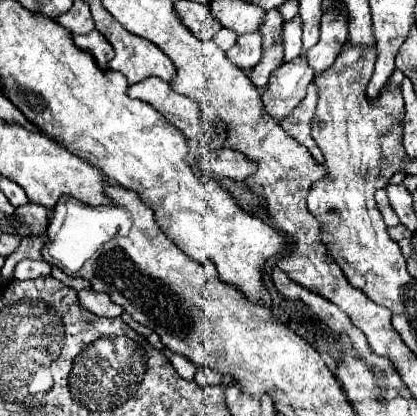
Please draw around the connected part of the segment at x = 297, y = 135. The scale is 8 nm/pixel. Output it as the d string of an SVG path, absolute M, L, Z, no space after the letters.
M312 81L312 85L306 91L306 97L294 107L294 111L290 115L286 115L280 121L280 125L290 137L294 137L300 145L304 145L318 163L324 163L324 155L312 137L312 121L316 115L316 101L318 101L318 87Z

